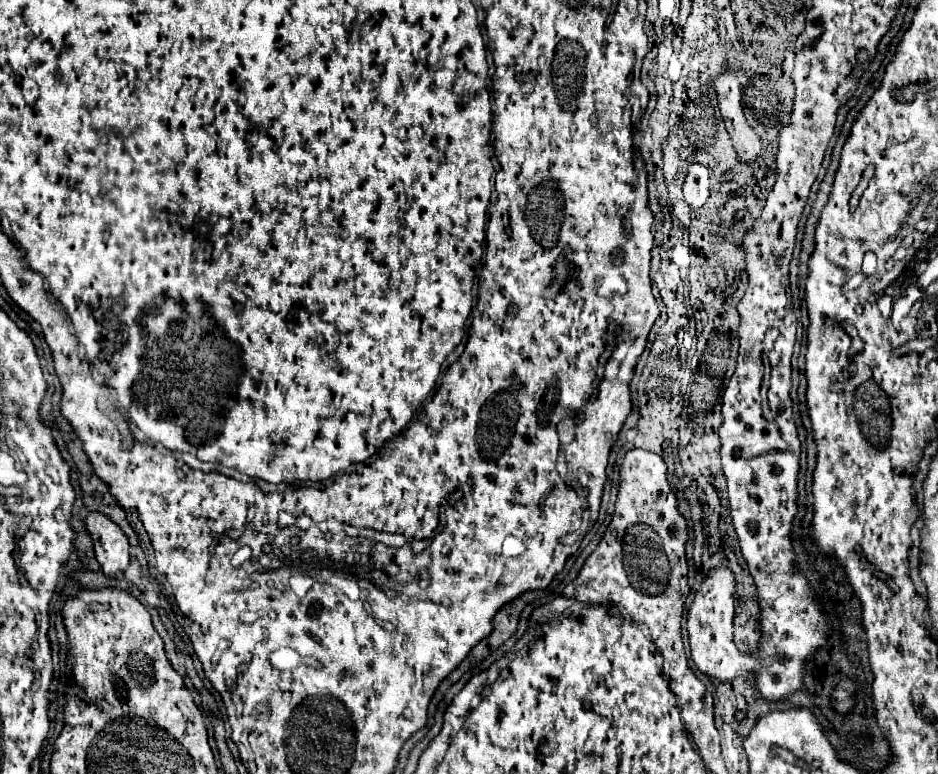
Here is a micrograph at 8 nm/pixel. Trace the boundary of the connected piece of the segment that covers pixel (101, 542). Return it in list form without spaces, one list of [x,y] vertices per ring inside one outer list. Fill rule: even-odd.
[[[96,512],[86,518],[86,526],[94,540],[96,560],[100,562],[102,572],[112,578],[124,574],[124,570],[130,566],[130,546],[124,532],[110,518]]]

